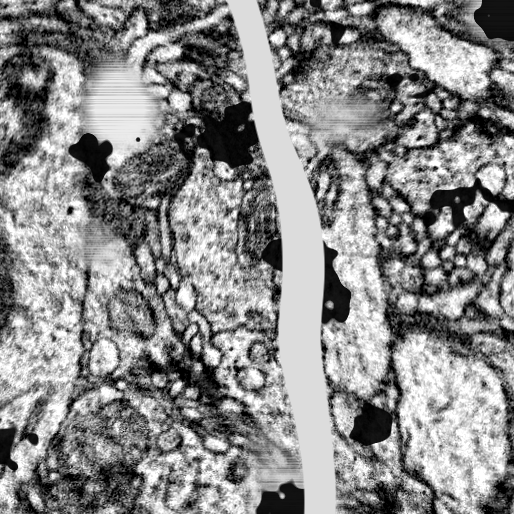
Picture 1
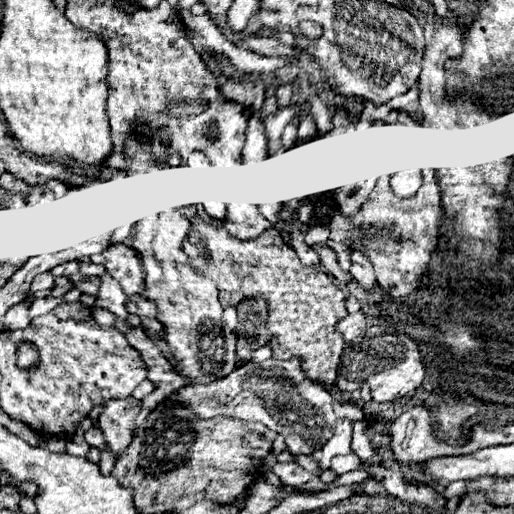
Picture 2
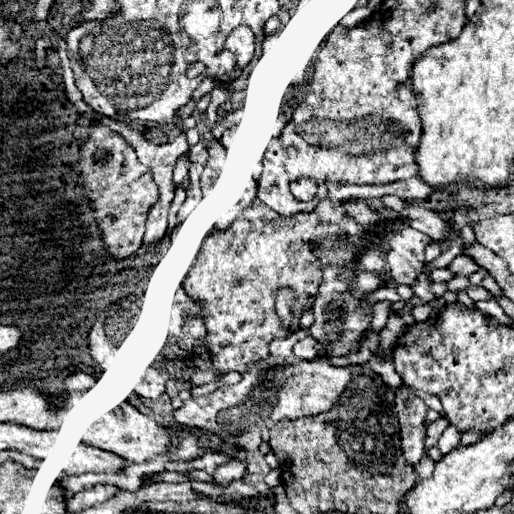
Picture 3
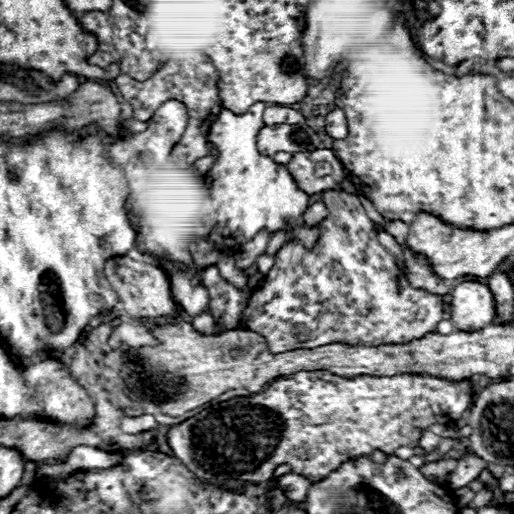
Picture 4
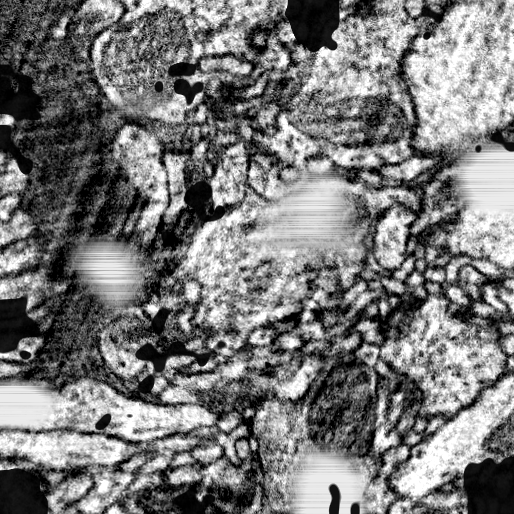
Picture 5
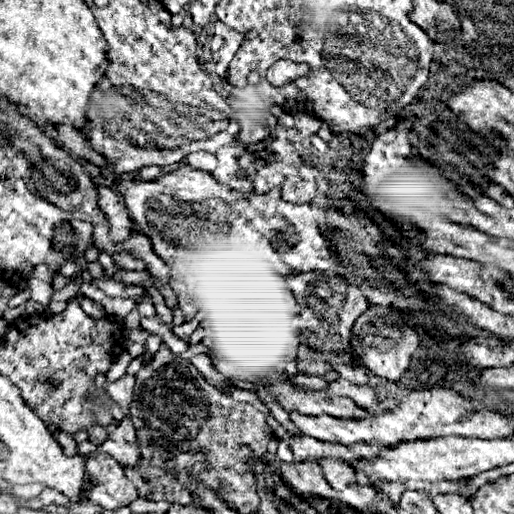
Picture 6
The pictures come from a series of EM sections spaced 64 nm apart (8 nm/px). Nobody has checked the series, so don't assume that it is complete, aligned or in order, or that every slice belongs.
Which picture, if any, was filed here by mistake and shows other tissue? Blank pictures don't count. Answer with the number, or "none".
4

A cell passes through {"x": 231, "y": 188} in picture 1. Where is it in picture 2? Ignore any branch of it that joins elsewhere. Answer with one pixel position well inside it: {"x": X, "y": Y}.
{"x": 304, "y": 305}

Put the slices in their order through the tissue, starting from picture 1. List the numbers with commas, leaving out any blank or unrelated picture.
1, 2, 3, 5, 6

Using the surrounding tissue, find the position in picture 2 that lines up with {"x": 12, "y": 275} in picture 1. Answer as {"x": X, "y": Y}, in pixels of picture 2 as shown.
{"x": 513, "y": 255}

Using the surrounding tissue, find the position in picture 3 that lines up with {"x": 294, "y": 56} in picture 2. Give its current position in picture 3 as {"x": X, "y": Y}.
{"x": 206, "y": 93}

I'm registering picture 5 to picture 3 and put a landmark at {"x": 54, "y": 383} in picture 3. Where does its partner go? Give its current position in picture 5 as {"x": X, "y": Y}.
{"x": 61, "y": 390}

